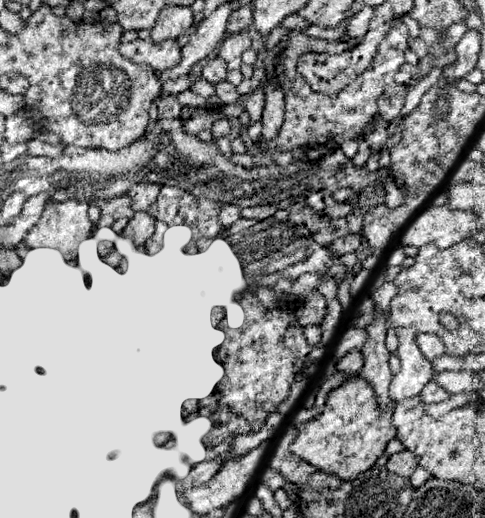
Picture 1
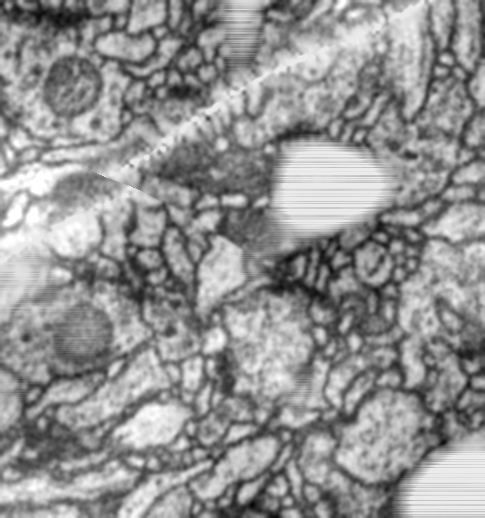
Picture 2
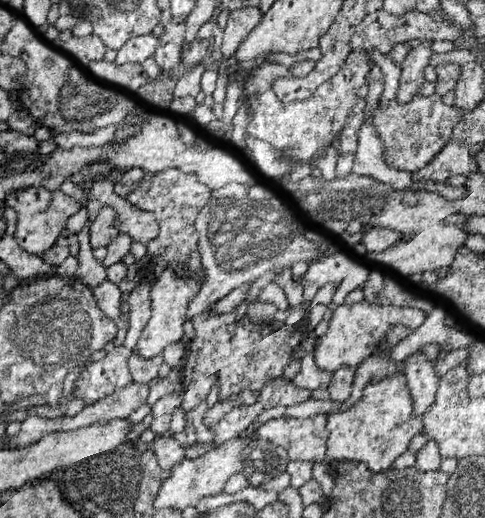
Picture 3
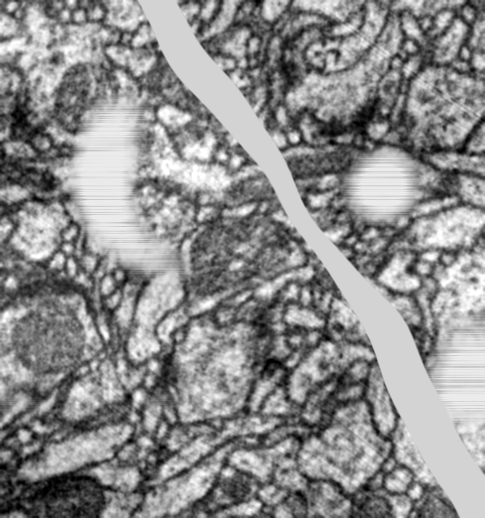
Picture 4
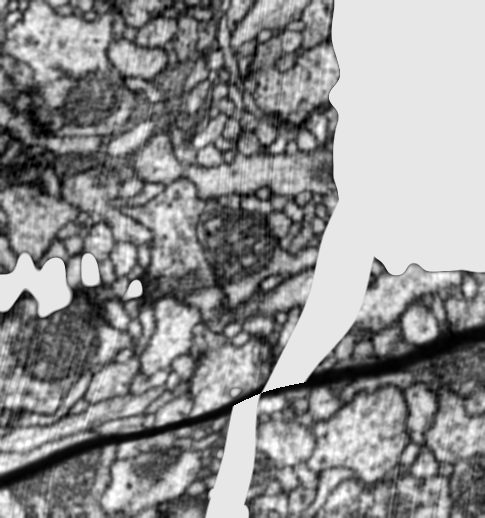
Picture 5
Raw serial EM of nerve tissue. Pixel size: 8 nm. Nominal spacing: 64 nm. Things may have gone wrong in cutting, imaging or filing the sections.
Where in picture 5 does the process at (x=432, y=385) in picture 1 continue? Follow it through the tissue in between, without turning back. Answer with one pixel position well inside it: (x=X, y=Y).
(x=482, y=401)

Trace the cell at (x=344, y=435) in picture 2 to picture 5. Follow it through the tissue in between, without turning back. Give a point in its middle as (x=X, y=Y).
(x=367, y=436)

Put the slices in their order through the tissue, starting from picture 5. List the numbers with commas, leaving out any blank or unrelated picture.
5, 3, 4, 1, 2

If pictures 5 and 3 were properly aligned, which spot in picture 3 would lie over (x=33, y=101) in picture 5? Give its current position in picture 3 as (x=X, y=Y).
(x=29, y=97)

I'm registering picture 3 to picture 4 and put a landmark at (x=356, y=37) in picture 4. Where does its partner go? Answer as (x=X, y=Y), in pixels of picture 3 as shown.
(x=320, y=66)

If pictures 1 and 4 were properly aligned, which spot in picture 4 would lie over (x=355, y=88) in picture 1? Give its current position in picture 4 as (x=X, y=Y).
(x=356, y=74)

